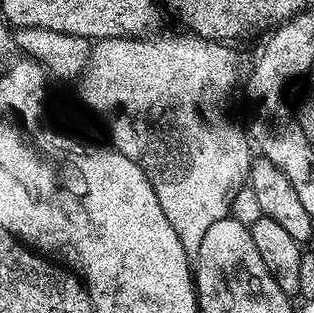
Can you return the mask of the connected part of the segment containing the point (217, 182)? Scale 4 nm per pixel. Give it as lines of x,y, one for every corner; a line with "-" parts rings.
197,37
188,38
190,40
150,38
101,39
93,42
88,61
78,79
80,95
84,98
85,105
104,122
104,127
108,130
109,137
112,138
112,141
110,141
111,146
117,151
121,151
126,157
130,157
130,161
134,161
144,170
150,185
154,189
154,193
158,197
158,205
162,205
162,213
166,213
166,221
170,221
170,225
174,225
174,233
178,233
178,237
182,241
182,249
191,252
193,249
200,248
202,239
206,237
206,233
210,233
210,225
229,218
232,199
237,191
245,186
254,162
254,154
252,155
251,149
248,148
247,137
226,116
203,115
200,112
204,107
204,103
218,98
235,81
236,55
231,51
231,46
225,45
223,42
211,42

